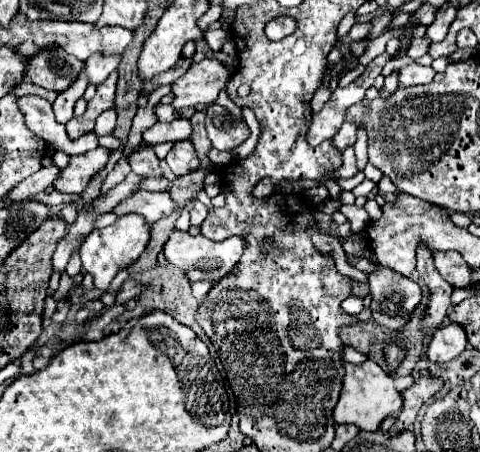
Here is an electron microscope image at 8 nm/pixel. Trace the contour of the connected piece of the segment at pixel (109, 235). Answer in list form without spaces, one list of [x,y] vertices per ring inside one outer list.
[[[124,215],[114,225],[94,229],[80,247],[80,259],[82,259],[84,271],[94,277],[94,287],[100,291],[106,291],[114,275],[120,269],[128,269],[140,257],[140,253],[146,249],[148,239],[150,239],[150,227],[138,215]]]

